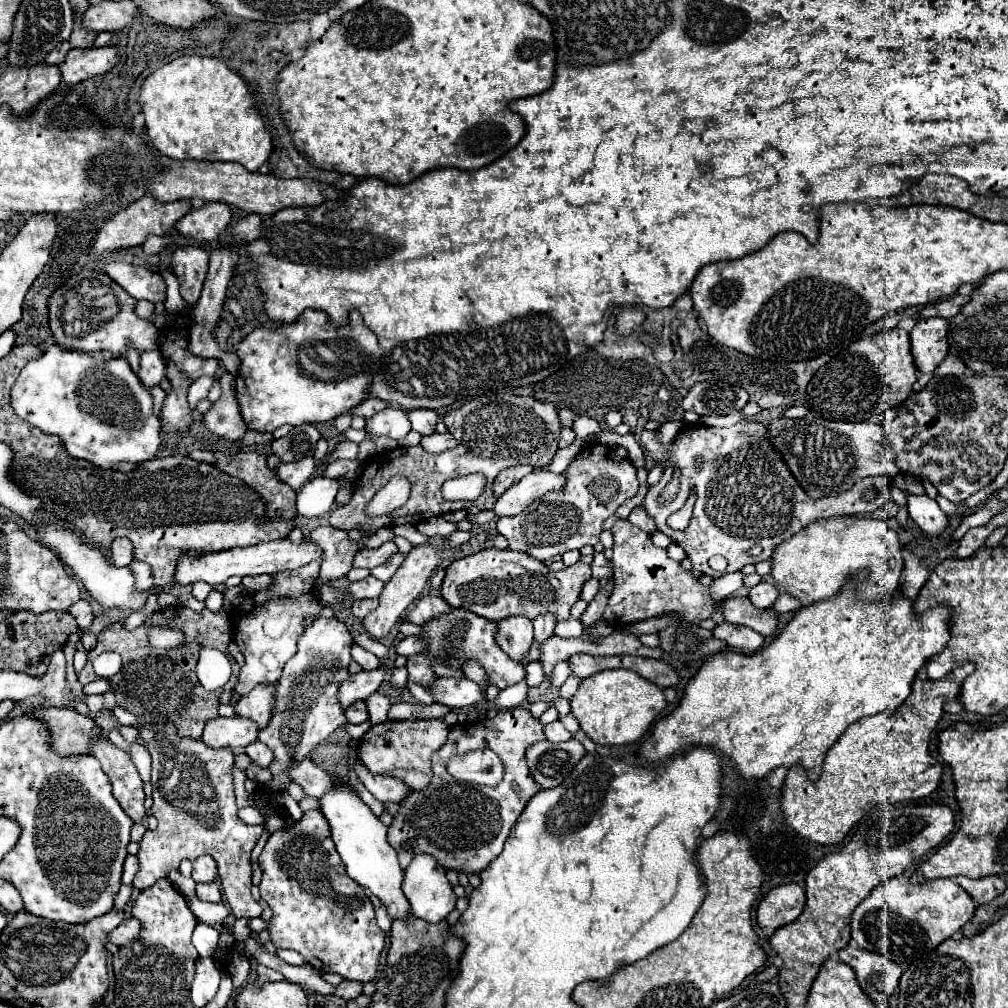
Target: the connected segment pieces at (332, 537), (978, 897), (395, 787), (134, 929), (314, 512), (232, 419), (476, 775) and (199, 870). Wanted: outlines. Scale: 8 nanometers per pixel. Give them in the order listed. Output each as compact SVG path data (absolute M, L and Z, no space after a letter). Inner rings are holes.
M317 527L309 535L325 553L321 563L321 577L339 579L345 577L353 567L353 557L361 549L359 541L351 539L345 531L335 527Z
M957 877L955 881L973 897L975 903L987 903L1005 891L1005 881L1001 877L979 877L977 881L969 877Z
M361 759L355 761L355 773L361 779L361 783L367 787L367 791L371 791L373 797L379 799L381 803L403 801L409 793L405 783L397 781L395 777L375 777L375 775L371 775L369 769L365 769L365 765L361 765Z
M127 919L117 929L113 929L113 933L109 933L109 941L117 947L123 947L125 943L137 941L139 929L141 929L141 925L139 925L137 919Z
M315 477L297 491L297 513L303 517L321 517L331 511L339 481L329 477Z
M223 369L219 375L219 385L221 385L221 397L211 405L207 413L203 413L203 421L213 435L239 443L247 427L235 401L235 375Z
M488 748L455 755L445 767L447 773L457 781L468 783L471 780L470 784L475 785L497 785L503 777L503 763Z
M203 855L193 861L193 881L195 883L211 883L217 877L217 863L213 857Z

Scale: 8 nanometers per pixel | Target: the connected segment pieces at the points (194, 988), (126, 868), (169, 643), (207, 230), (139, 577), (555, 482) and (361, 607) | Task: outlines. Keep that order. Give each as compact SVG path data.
M197 957L195 979L191 985L191 1001L195 1001L197 1007L207 1005L215 997L215 993L219 989L219 981L221 981L221 975L219 975L219 969L213 963L213 959Z
M127 855L125 865L123 865L123 877L121 877L121 881L123 881L125 885L131 885L131 883L133 883L133 877L135 877L135 873L137 873L137 869L139 869L137 857L135 857L135 855Z
M157 627L149 631L149 641L159 649L179 649L183 645L183 633L167 627Z
M205 203L199 209L191 209L183 219L175 223L175 229L197 241L215 241L231 223L231 207L227 203Z
M131 561L129 569L133 569L133 577L137 581L137 589L141 591L149 591L153 587L153 579L151 579L151 571L149 565L139 563L139 561Z
M535 469L527 477L523 477L519 483L509 487L495 503L493 511L497 517L503 515L519 515L523 509L527 509L535 499L543 497L549 491L557 491L565 485L563 473L551 473L547 469Z
M361 599L361 601L355 601L353 603L351 611L353 611L355 617L365 619L373 609L377 609L377 605L379 605L379 599Z

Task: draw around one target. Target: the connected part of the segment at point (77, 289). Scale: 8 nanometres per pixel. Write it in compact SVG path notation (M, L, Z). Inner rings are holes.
M85 269L73 275L49 299L49 325L57 345L63 349L77 349L83 353L111 351L113 357L127 357L129 347L139 353L157 349L159 331L147 319L135 315L135 303L137 301L109 275ZM67 327L71 327L71 335L67 335Z

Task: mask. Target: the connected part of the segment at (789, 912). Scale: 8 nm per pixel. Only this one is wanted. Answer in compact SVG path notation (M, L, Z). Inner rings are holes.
M797 883L771 889L757 907L757 923L765 929L779 929L797 919L805 909L805 889Z

